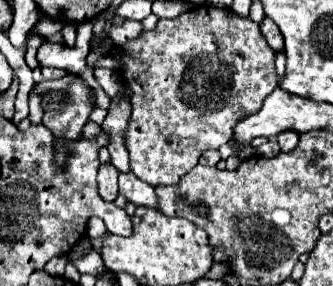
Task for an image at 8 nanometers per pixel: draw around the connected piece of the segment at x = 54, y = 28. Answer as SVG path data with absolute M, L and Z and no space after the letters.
M43 18L33 27L33 31L38 35L48 37L59 33L63 26L63 22L57 22L57 20L51 20L50 18Z

